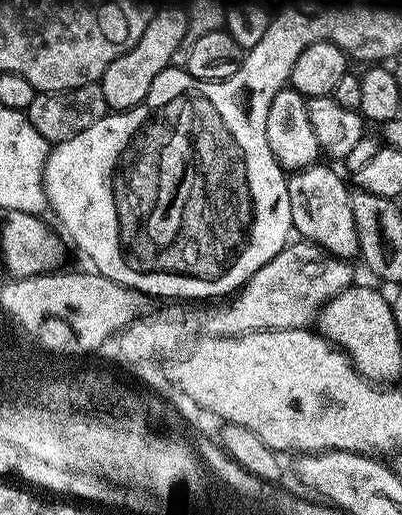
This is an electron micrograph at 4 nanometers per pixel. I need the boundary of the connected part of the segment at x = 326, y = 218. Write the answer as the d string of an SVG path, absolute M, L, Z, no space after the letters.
M322 165L299 169L288 178L292 226L300 229L309 243L319 246L329 255L352 260L362 250L352 211L352 194L347 184L330 167Z

